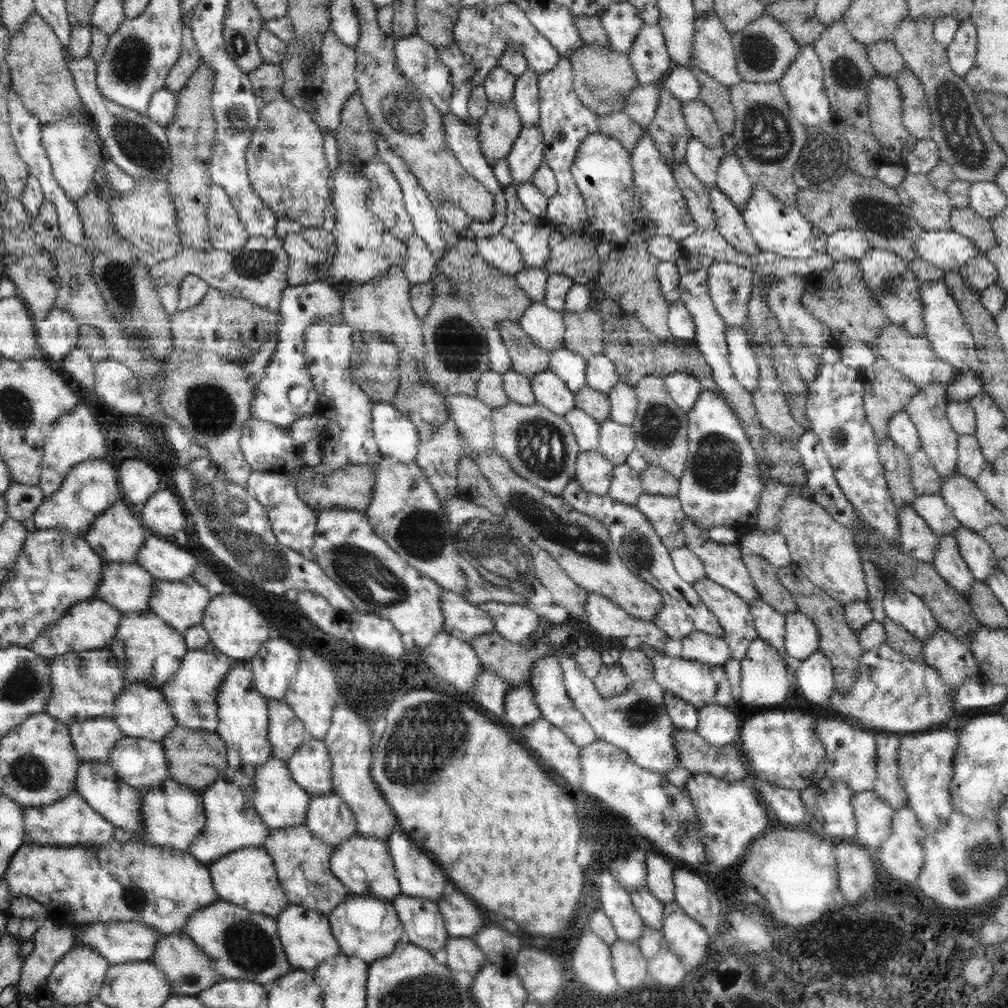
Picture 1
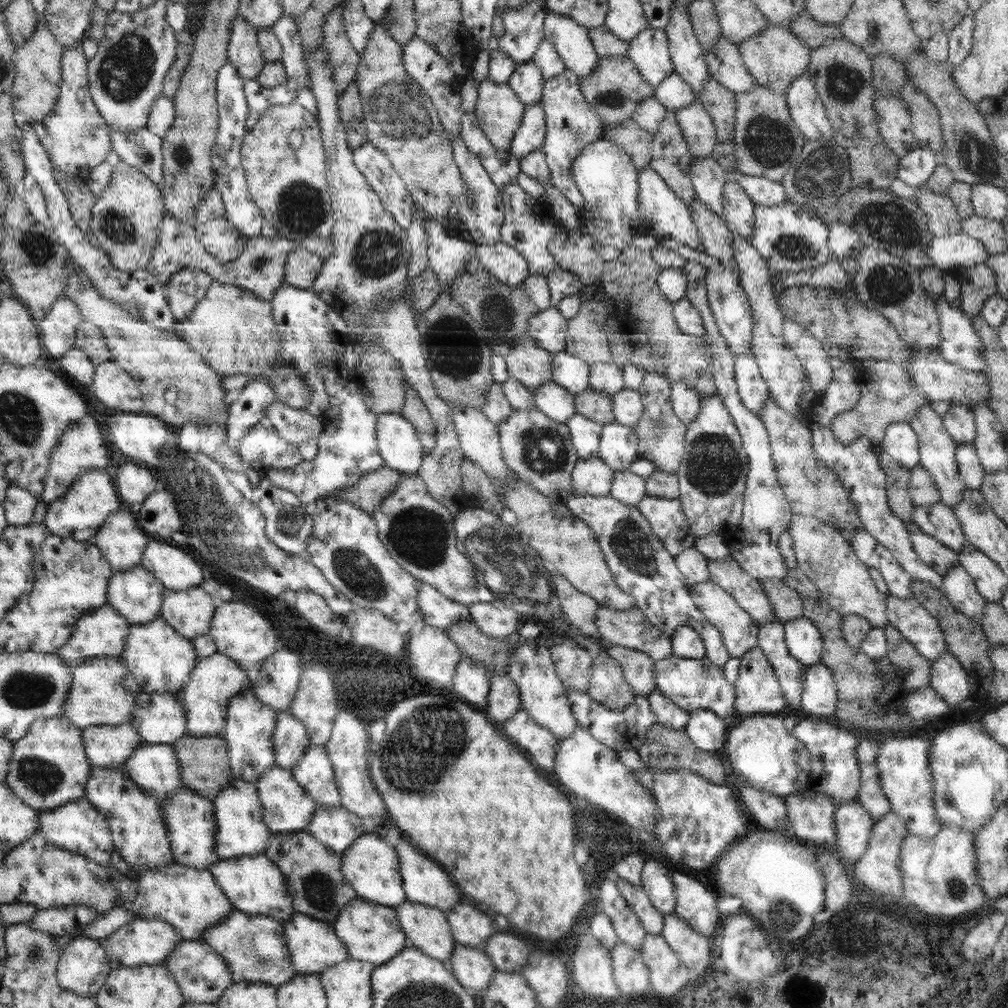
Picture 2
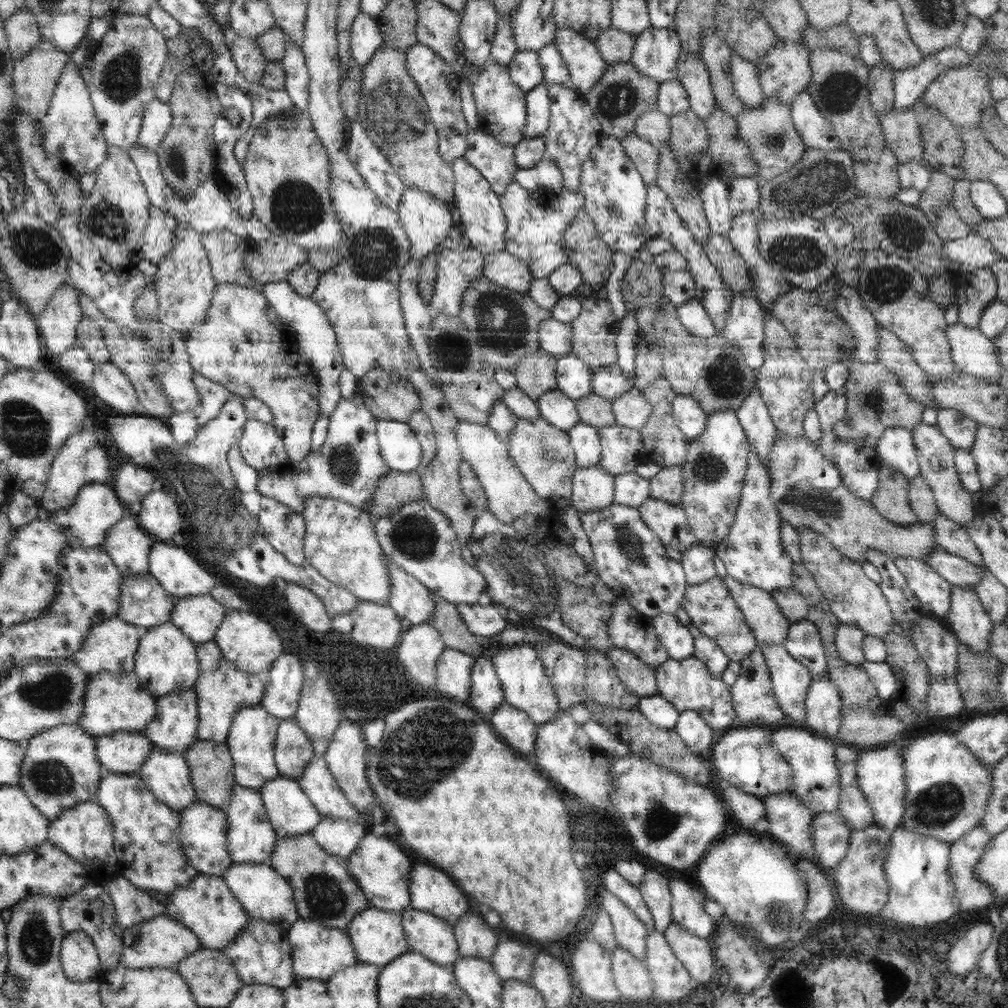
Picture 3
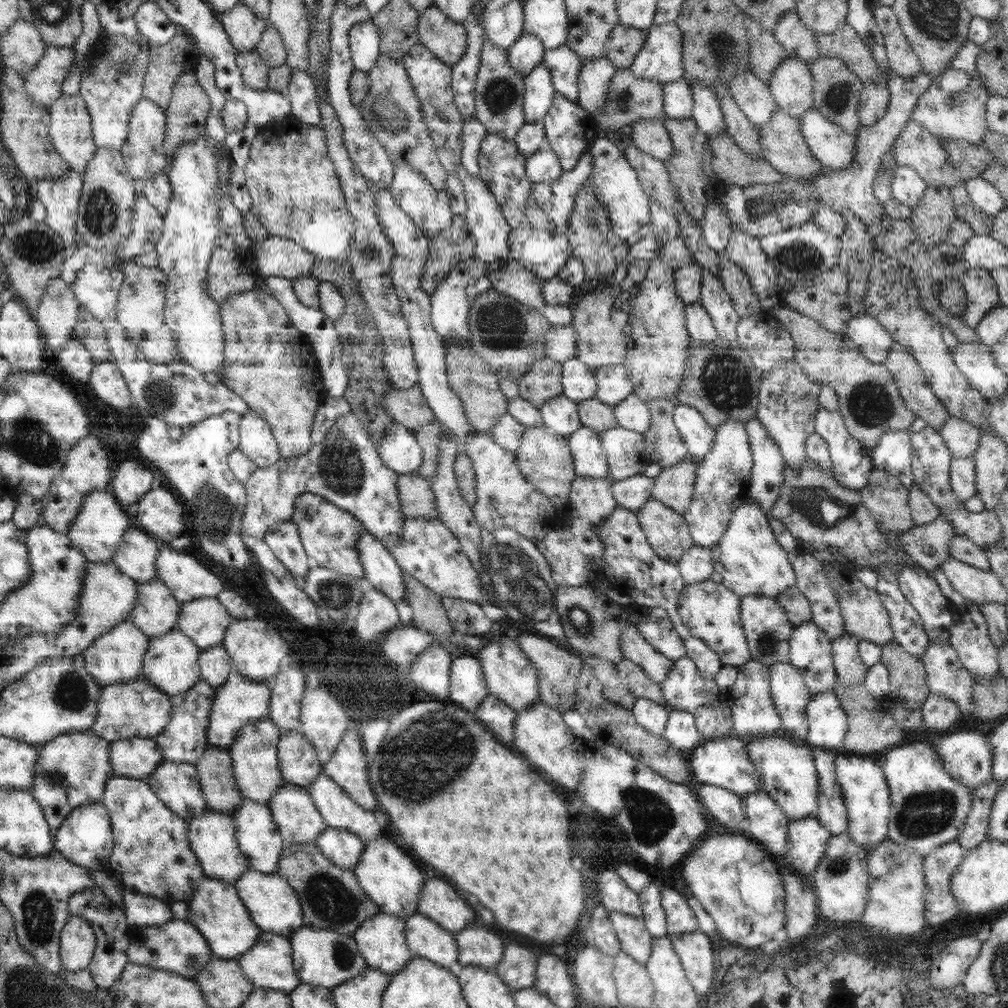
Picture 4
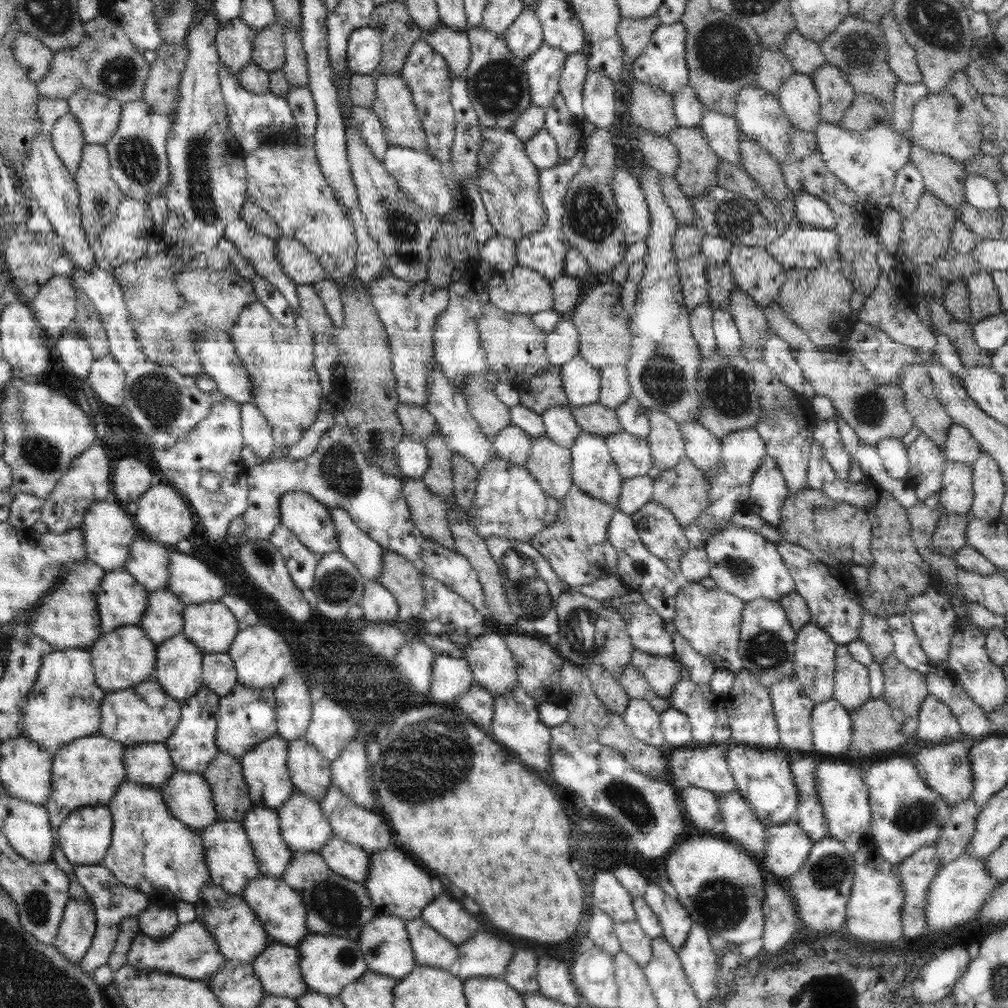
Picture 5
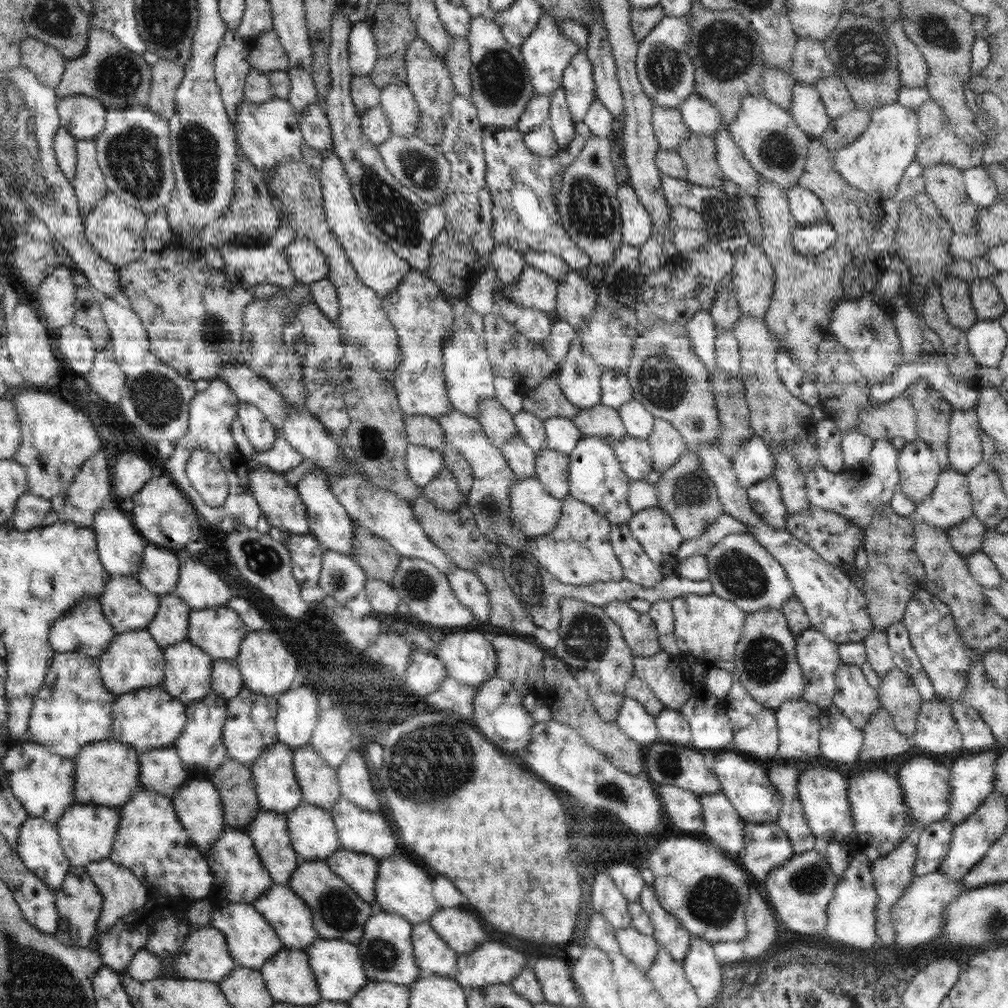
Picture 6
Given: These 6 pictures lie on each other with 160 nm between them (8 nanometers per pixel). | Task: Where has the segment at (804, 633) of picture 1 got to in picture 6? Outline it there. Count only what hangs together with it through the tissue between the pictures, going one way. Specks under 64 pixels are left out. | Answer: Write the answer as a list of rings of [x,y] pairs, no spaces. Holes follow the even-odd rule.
[[[808,628],[795,635],[795,651],[798,664],[802,667],[804,681],[802,697],[821,709],[833,704],[835,674],[841,663],[838,647],[838,643],[832,642],[822,631],[816,629]]]

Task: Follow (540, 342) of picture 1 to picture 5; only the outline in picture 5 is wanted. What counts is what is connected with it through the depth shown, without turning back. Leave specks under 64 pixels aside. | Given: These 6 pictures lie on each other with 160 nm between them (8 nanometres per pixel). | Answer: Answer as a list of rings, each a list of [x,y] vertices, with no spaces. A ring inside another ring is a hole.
[[[564,317],[545,339],[545,352],[551,365],[562,365],[579,355],[579,337],[569,317]]]

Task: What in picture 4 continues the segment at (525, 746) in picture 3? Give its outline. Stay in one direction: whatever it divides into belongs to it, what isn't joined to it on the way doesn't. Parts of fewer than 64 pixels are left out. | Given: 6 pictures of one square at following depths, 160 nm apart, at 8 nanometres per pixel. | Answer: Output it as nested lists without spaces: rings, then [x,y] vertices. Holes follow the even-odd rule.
[[[486,695],[473,713],[474,717],[491,731],[501,743],[511,746],[513,744],[513,724],[517,711],[504,704],[494,695]]]

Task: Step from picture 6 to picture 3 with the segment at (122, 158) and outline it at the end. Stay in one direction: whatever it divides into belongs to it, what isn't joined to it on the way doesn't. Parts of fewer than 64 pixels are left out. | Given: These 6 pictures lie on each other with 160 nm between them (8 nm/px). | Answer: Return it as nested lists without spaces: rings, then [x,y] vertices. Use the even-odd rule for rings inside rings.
[[[156,98],[145,103],[142,130],[140,130],[137,136],[135,146],[155,151],[165,137],[166,132],[170,130],[172,119],[168,103]]]

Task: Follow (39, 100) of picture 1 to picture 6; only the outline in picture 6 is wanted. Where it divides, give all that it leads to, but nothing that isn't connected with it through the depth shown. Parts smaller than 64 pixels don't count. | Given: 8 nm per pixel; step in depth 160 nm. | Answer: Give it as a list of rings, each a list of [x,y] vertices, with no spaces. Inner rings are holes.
[[[89,25],[87,47],[84,54],[76,59],[65,59],[65,71],[60,84],[54,90],[58,97],[79,94],[100,100],[108,109],[126,109],[147,106],[150,83],[151,65],[146,63],[142,54],[128,50],[111,32]]]

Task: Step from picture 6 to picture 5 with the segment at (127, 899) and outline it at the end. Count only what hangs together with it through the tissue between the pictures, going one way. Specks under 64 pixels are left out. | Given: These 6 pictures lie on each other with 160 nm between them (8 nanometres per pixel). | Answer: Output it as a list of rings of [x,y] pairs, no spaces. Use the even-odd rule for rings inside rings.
[[[74,865],[74,876],[84,886],[84,890],[95,908],[96,931],[92,945],[82,957],[80,968],[90,975],[95,974],[98,969],[106,966],[113,948],[117,946],[118,930],[120,923],[127,918],[137,918],[151,904],[151,900],[140,890],[122,884],[103,865]]]

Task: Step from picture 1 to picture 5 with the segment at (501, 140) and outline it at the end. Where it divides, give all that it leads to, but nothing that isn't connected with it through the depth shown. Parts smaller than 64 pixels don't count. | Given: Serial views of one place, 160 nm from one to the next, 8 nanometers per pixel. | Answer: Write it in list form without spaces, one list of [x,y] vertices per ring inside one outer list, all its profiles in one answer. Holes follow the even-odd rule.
[[[482,26],[466,30],[470,43],[471,61],[465,73],[467,91],[477,112],[481,127],[512,130],[518,117],[531,104],[525,60],[513,54],[503,35],[490,32]]]

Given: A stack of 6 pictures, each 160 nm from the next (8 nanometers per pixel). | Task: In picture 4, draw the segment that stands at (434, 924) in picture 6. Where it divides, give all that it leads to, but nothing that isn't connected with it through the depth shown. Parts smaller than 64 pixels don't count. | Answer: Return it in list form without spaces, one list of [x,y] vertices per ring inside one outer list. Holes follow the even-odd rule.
[[[440,878],[425,881],[417,912],[454,935],[474,924],[474,910]]]

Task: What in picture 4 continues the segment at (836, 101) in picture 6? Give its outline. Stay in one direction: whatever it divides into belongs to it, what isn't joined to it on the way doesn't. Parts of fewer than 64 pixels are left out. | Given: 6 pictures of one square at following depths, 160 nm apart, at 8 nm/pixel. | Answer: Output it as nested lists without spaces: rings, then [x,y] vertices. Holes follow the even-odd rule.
[[[820,57],[813,62],[807,62],[808,68],[813,73],[813,108],[826,120],[838,124],[844,132],[858,133],[862,125],[857,115],[862,82],[839,57]]]

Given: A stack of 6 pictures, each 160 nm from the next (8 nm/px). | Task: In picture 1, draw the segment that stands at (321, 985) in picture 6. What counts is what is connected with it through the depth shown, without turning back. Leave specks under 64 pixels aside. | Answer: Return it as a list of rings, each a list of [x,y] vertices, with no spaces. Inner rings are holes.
[[[289,904],[276,917],[276,922],[281,946],[292,967],[302,968],[313,975],[320,963],[340,952],[338,942],[332,936],[329,918],[321,912],[311,911],[298,904]]]

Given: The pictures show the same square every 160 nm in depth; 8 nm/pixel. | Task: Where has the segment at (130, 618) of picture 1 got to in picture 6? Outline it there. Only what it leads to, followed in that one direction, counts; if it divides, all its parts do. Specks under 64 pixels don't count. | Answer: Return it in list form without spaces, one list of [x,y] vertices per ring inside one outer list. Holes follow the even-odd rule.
[[[188,640],[162,649],[165,662],[162,688],[185,707],[208,696],[212,690],[213,659]]]

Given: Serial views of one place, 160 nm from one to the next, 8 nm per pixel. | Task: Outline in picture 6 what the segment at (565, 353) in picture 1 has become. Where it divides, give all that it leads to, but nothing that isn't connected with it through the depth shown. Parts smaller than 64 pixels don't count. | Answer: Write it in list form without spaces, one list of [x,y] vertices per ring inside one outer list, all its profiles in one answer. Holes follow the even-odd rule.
[[[578,337],[570,342],[566,360],[556,365],[552,376],[564,397],[574,407],[586,409],[601,404],[601,374],[606,370],[583,352]]]

